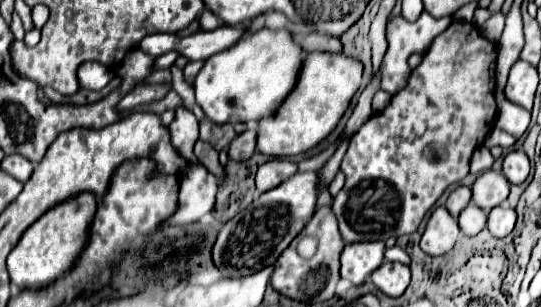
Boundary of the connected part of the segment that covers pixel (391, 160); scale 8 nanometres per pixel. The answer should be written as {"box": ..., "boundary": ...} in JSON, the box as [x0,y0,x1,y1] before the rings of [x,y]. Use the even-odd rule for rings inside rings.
{"box":[333,21,497,243],"boundary":[[[453,21],[453,23],[455,23],[455,25],[449,25],[449,27],[431,43],[431,47],[425,51],[423,61],[413,69],[413,73],[411,73],[409,83],[405,85],[405,89],[401,89],[399,93],[395,93],[395,95],[391,97],[389,105],[387,105],[381,113],[369,117],[369,121],[367,121],[365,125],[361,125],[361,129],[353,135],[353,139],[351,139],[351,143],[349,143],[349,149],[347,149],[347,153],[345,153],[345,157],[343,157],[343,163],[341,163],[341,171],[345,173],[347,181],[345,181],[345,187],[337,193],[337,197],[335,197],[335,201],[333,201],[333,211],[335,211],[337,219],[339,219],[339,231],[341,231],[341,235],[343,235],[343,239],[345,239],[347,243],[353,243],[353,241],[387,241],[389,237],[399,237],[399,235],[407,235],[407,233],[417,231],[421,219],[423,219],[425,213],[435,205],[435,201],[441,197],[441,193],[443,193],[449,185],[459,183],[459,181],[469,173],[469,159],[471,159],[473,151],[483,145],[485,135],[493,129],[493,121],[495,121],[495,115],[497,115],[497,105],[495,105],[495,95],[493,95],[493,91],[495,91],[497,45],[495,45],[493,41],[485,39],[485,37],[479,33],[479,29],[475,27],[475,23],[463,23],[463,21]],[[431,143],[437,143],[437,145],[441,145],[441,147],[445,149],[445,159],[429,159],[429,157],[425,157],[423,151],[425,151],[425,147],[429,147]]]}

